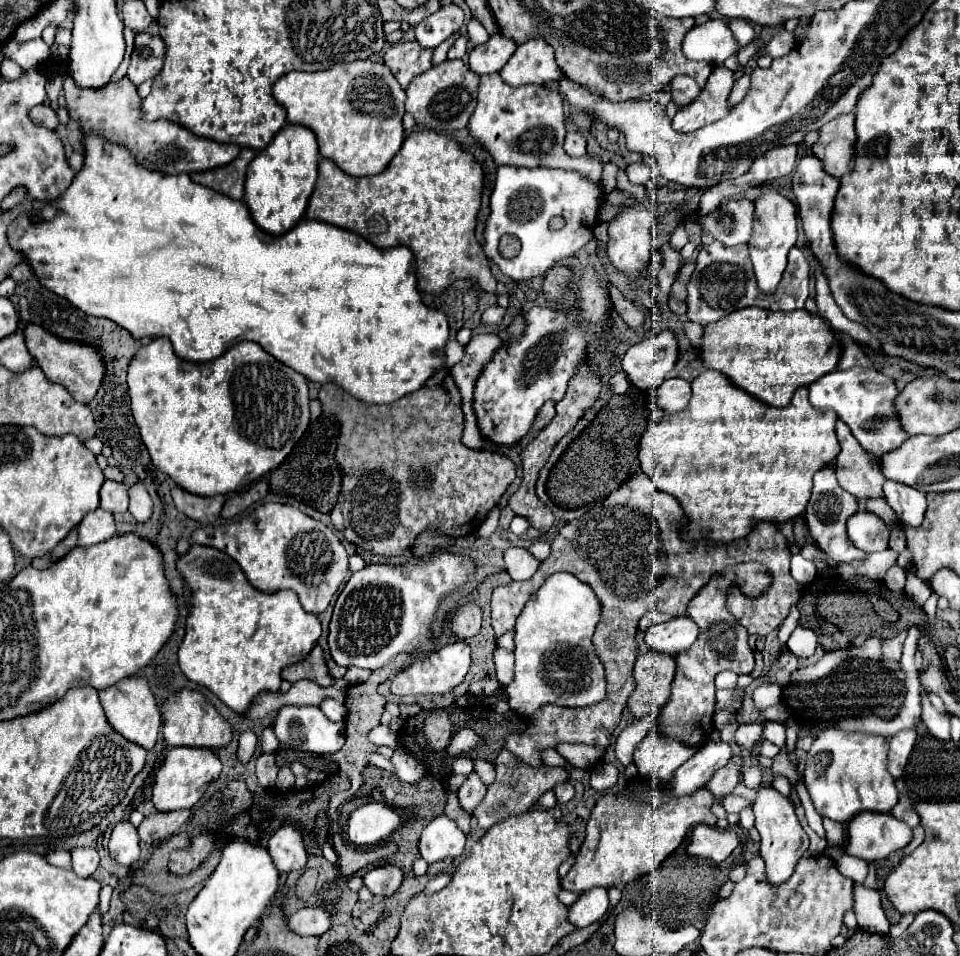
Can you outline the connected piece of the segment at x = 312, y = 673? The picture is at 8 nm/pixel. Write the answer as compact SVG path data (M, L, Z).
M314 646L314 650L308 654L306 660L292 664L292 666L286 666L282 670L282 678L288 682L298 682L302 678L308 678L324 688L334 686L334 682L336 682L328 670L328 664L324 660L324 652L320 646Z

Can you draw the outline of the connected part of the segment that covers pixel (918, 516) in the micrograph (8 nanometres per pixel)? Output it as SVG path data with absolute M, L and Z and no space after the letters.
M890 478L884 480L882 488L886 494L886 502L894 508L902 524L916 526L922 522L922 516L926 512L926 494L924 492L910 488L902 482L890 480Z

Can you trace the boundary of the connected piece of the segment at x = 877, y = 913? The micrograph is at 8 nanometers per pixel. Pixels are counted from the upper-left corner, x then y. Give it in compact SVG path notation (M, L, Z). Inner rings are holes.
M856 886L854 888L854 896L856 896L856 918L858 918L858 926L864 932L872 932L872 934L888 934L890 930L890 920L886 918L882 904L880 904L880 894L876 890L868 890L864 886Z

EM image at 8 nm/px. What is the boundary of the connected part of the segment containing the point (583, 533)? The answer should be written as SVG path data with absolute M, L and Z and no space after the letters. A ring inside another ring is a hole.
M638 470L638 476L634 476L634 480L630 480L630 484L626 484L626 488L618 488L618 492L612 492L602 504L592 506L582 518L568 522L560 530L560 534L552 540L552 554L540 564L538 572L530 580L512 582L510 586L498 586L492 592L490 608L492 608L492 628L494 628L496 636L502 636L506 630L514 630L516 618L522 612L528 598L534 594L534 590L538 590L540 584L550 574L556 574L556 572L562 572L562 570L570 572L576 578L580 578L582 582L586 582L594 590L594 594L598 596L598 600L602 604L602 620L600 620L600 624L594 632L592 644L594 644L596 656L600 658L600 662L604 666L606 698L602 702L586 706L586 708L564 708L564 706L554 706L554 704L546 704L546 706L538 708L538 712L532 714L530 726L526 728L526 732L510 734L504 742L504 748L508 752L512 752L516 758L520 758L522 762L526 762L532 768L548 768L542 762L540 754L546 748L554 748L558 742L568 742L568 744L572 742L572 744L588 744L588 746L606 748L610 744L612 730L616 728L616 724L622 718L622 710L626 708L626 700L632 694L632 690L636 688L632 668L634 668L634 662L638 658L636 630L638 630L640 618L650 610L660 610L660 612L666 612L666 614L672 614L672 616L684 616L686 606L692 600L692 596L704 586L704 582L708 582L720 570L724 570L732 564L734 566L742 564L742 562L762 562L768 568L772 584L758 598L746 596L740 588L728 588L728 610L730 610L730 614L734 614L736 622L742 624L748 630L748 634L768 636L772 630L776 630L784 622L784 618L788 616L788 608L800 600L800 590L802 588L790 576L788 542L772 522L762 522L762 524L758 522L754 532L750 532L746 538L740 538L732 544L726 544L726 542L722 542L722 544L696 542L696 546L694 546L694 542L690 544L682 538L684 524L686 524L686 516L682 512L680 502L674 496L660 492L654 486L654 482L646 476L646 472Z

